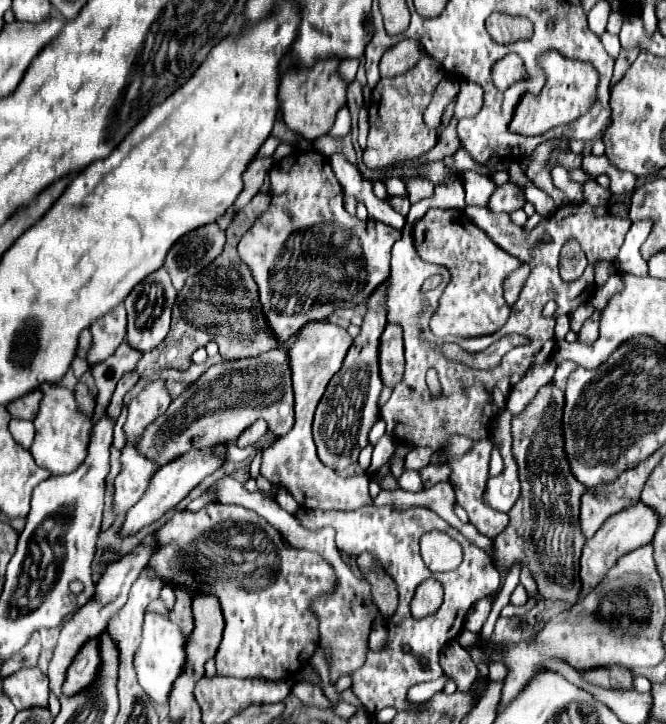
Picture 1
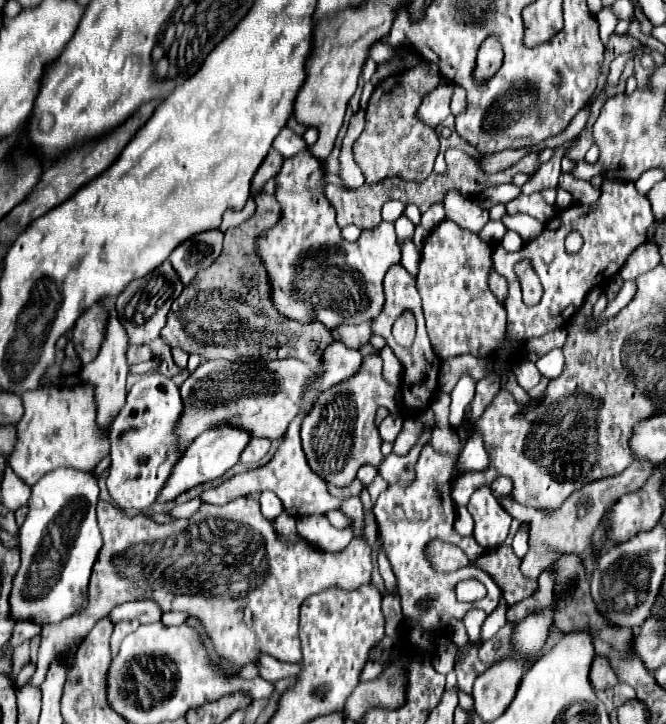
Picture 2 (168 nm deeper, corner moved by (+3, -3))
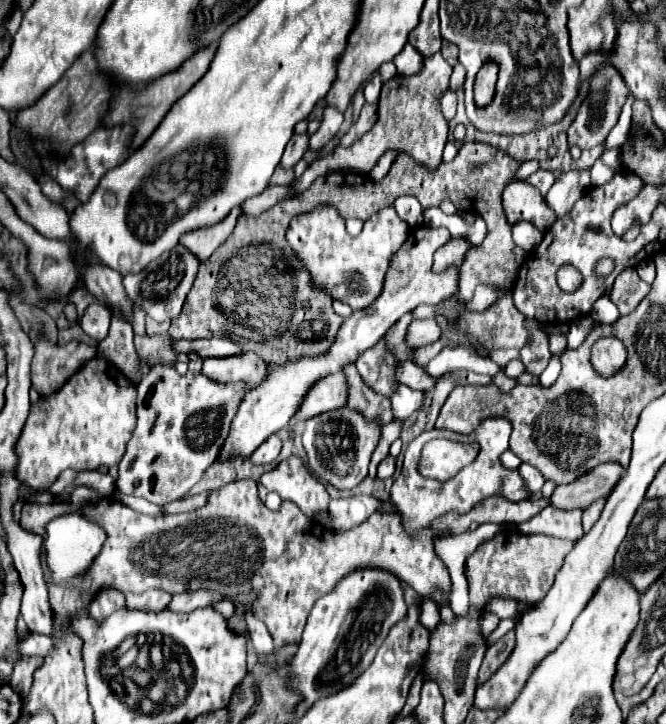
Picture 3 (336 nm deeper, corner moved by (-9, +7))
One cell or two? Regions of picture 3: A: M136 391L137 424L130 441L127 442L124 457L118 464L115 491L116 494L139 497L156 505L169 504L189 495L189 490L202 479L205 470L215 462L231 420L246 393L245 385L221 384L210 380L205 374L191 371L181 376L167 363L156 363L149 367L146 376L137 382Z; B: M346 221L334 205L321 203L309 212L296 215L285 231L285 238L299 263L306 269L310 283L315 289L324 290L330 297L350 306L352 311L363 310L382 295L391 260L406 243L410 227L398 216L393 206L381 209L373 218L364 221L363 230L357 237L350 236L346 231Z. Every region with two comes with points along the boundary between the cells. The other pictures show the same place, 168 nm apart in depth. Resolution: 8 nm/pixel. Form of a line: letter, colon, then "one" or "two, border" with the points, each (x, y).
A: one
B: one

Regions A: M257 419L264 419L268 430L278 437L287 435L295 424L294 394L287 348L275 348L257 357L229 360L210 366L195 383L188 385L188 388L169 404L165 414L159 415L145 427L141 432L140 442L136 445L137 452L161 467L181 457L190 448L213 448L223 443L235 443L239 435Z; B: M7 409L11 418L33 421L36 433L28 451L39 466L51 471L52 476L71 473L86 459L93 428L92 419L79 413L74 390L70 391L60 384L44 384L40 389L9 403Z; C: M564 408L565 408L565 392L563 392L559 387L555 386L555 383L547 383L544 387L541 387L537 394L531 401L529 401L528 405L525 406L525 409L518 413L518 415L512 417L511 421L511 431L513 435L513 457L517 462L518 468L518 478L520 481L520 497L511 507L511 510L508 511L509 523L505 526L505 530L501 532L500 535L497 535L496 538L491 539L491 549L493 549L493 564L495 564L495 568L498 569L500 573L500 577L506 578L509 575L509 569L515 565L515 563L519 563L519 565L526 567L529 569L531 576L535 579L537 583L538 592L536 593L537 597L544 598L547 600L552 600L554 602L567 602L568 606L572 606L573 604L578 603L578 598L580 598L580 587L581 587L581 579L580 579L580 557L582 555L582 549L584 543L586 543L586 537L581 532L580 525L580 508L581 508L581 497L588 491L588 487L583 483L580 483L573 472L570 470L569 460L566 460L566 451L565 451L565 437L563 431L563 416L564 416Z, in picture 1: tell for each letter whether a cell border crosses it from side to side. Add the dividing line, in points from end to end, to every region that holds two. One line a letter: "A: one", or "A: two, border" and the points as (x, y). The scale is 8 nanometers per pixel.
A: one
B: two, border (40, 387), (40, 404), (33, 421)
C: one

